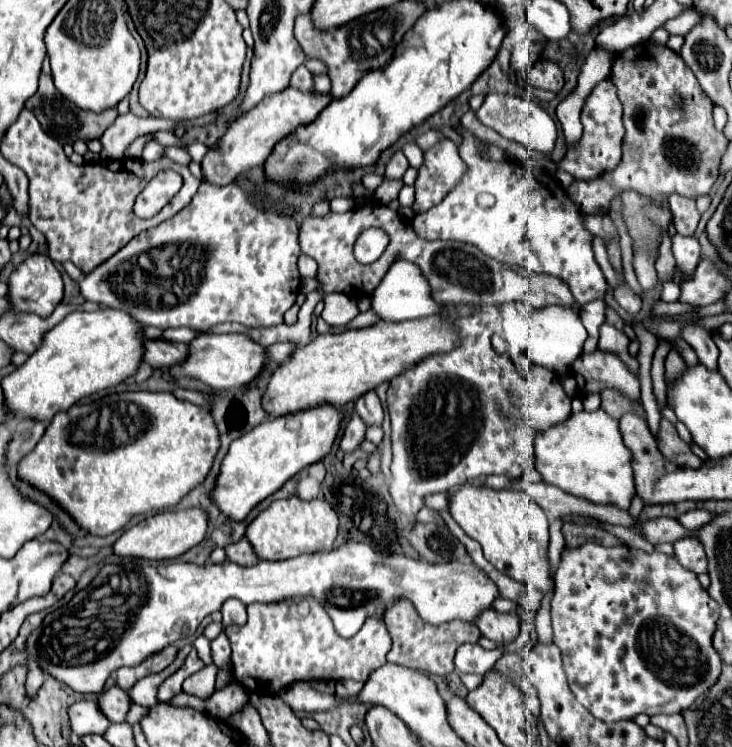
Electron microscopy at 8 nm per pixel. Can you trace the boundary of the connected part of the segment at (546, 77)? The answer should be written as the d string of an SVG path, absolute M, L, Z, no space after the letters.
M539 62L535 66L531 66L529 74L527 74L527 82L531 82L531 86L541 88L541 90L551 90L551 92L561 92L563 88L563 72L555 62Z

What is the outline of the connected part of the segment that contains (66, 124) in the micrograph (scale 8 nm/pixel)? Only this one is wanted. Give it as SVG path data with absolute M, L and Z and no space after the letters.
M41 74L39 90L27 100L27 108L35 114L35 118L41 122L41 126L43 126L43 130L47 130L47 134L51 134L53 138L59 138L59 142L69 142L69 144L73 144L75 138L79 138L79 140L99 138L105 132L105 128L117 118L117 108L109 108L103 112L91 112L91 110L77 108L71 100L63 98L55 90L53 78L49 74Z

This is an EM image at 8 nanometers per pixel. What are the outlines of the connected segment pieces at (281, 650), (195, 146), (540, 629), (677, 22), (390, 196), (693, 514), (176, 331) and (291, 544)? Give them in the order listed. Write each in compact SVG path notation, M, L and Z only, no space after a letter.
M297 596L287 602L251 604L247 606L249 620L243 626L227 626L225 634L231 640L233 676L239 684L251 690L279 692L299 680L361 680L381 668L391 650L391 636L381 616L369 616L363 628L353 638L339 638L329 614L311 596Z
M194 142L187 145L187 152L193 161L200 163L203 156L208 152L208 147L200 142Z
M547 592L541 600L541 608L535 616L535 628L539 634L539 642L551 642L551 618L549 618L549 602L553 592Z
M687 10L685 14L679 14L677 18L667 20L667 22L663 24L663 28L665 28L669 34L681 34L681 36L685 36L687 30L689 30L695 22L699 22L699 16L697 16L693 10Z
M385 180L385 182L379 186L379 190L375 190L373 200L379 202L381 206L387 206L389 202L397 200L397 194L399 194L401 186L403 186L401 180L399 180L399 182L395 182L395 180Z
M689 510L689 512L681 514L677 520L679 520L685 528L695 530L697 526L707 524L711 518L713 518L713 514L711 514L711 512L707 512L707 510Z
M167 328L167 330L163 332L163 338L165 338L165 340L185 342L185 344L189 344L191 338L195 338L195 336L197 336L197 334L195 334L193 330L189 330L189 328Z
M297 496L275 500L267 510L263 510L249 526L247 540L253 544L255 552L263 560L283 560L295 558L299 554L327 552L333 548L337 538L339 518L337 512L325 500L301 500Z

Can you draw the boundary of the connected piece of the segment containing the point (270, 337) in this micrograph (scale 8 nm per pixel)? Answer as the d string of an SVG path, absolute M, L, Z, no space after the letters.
M321 292L308 294L303 306L300 307L299 318L295 324L279 324L279 326L267 328L267 330L249 330L249 328L239 326L239 324L221 324L209 332L217 332L217 334L243 332L245 336L251 336L253 340L257 340L263 346L271 346L275 342L293 342L295 346L303 346L303 344L311 342L312 314L319 300L323 300Z

